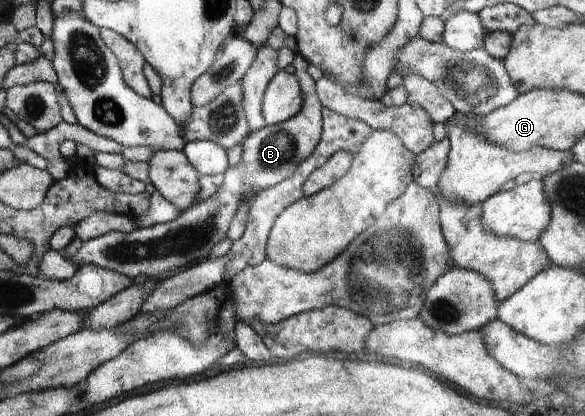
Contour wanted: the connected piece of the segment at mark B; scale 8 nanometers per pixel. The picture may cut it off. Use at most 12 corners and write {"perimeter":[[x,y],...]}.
{"perimeter":[[296,52],[303,109],[242,143],[209,199],[164,224],[110,231],[68,259],[131,279],[207,260],[259,190],[296,173],[324,107]]}

